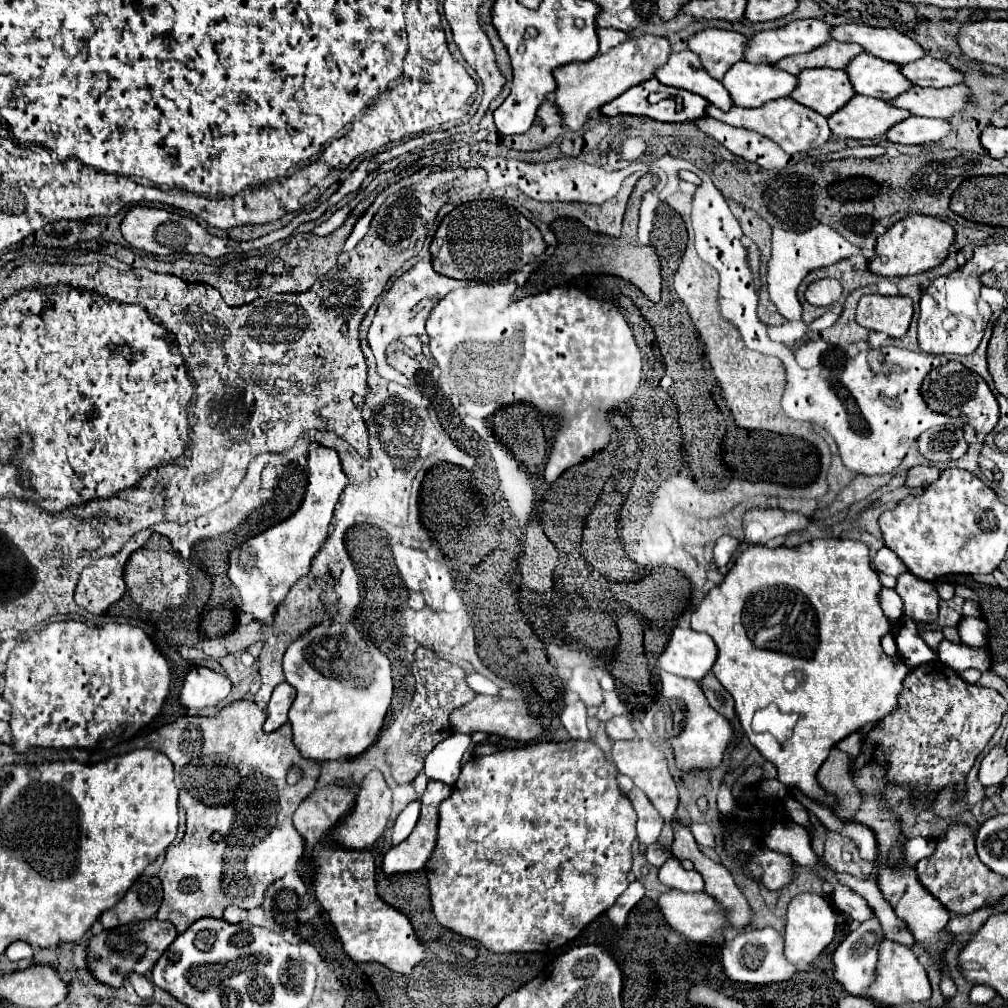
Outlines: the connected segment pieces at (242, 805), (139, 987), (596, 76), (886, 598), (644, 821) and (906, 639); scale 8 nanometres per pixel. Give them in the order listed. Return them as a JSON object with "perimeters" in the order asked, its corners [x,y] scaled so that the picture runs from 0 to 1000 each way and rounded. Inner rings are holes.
{"perimeters":[[[[232,695],[212,711],[185,709],[145,731],[133,731],[127,737],[121,737],[109,745],[97,745],[89,751],[93,757],[143,741],[169,751],[175,767],[175,779],[179,783],[179,799],[185,803],[187,814],[183,832],[165,844],[165,854],[157,866],[163,880],[163,892],[155,912],[169,914],[177,926],[183,926],[200,910],[218,912],[226,898],[236,898],[240,902],[260,898],[264,880],[292,862],[302,846],[302,832],[290,818],[290,809],[298,795],[312,785],[317,759],[298,751],[290,737],[290,723],[286,717],[272,727],[262,727],[262,713],[264,707],[256,703],[252,695]],[[290,759],[300,763],[298,775],[292,781],[284,777],[284,767]]],[[[129,965],[129,975],[131,975],[131,979],[135,981],[135,985],[137,985],[139,991],[149,991],[149,989],[151,989],[151,985],[153,985],[153,977],[151,977],[143,967]]],[[[637,35],[621,39],[617,45],[605,49],[603,53],[595,53],[589,59],[581,63],[563,63],[552,68],[552,108],[558,116],[558,122],[563,130],[573,130],[581,118],[583,112],[589,108],[595,108],[603,100],[615,96],[619,90],[623,90],[629,84],[635,84],[649,76],[649,68],[659,64],[663,61],[667,49],[665,41],[661,37],[651,35]]],[[[875,582],[875,584],[873,584],[873,598],[875,598],[877,608],[881,610],[883,620],[885,620],[885,622],[891,620],[893,614],[895,614],[895,610],[897,610],[893,590],[891,590],[887,584],[879,584],[879,582]]],[[[627,783],[623,787],[631,807],[633,807],[633,834],[639,838],[647,838],[653,834],[653,828],[657,824],[659,813],[651,807],[643,791],[635,783]]],[[[897,612],[895,618],[891,620],[889,638],[891,638],[891,650],[899,658],[901,664],[907,664],[911,660],[931,654],[931,650],[915,636],[909,624],[909,618],[903,612]]]]}

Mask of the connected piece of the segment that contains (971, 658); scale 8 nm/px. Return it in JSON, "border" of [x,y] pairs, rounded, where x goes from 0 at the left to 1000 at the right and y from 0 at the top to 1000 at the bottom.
{"border":[[[937,634],[931,642],[931,650],[933,650],[933,656],[937,660],[944,662],[948,668],[954,668],[962,662],[966,662],[974,668],[982,664],[982,652],[980,652],[980,646],[976,642],[974,644],[964,644],[964,642],[948,640],[948,638]]]}

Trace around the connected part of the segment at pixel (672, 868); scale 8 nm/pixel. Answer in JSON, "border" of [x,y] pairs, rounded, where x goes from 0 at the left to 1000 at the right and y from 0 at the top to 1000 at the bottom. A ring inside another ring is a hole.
{"border":[[[665,850],[655,860],[653,872],[661,880],[673,882],[673,884],[696,884],[698,882],[698,874],[696,874],[694,866],[690,866],[688,862],[687,864],[681,864],[671,850]]]}

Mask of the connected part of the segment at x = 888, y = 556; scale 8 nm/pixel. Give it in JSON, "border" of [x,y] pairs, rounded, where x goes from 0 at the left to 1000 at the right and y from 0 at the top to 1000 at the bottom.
{"border":[[[875,543],[869,549],[869,553],[867,553],[867,564],[875,566],[879,570],[885,570],[885,572],[891,572],[893,568],[899,566],[899,563],[895,561],[895,557],[881,543]]]}

